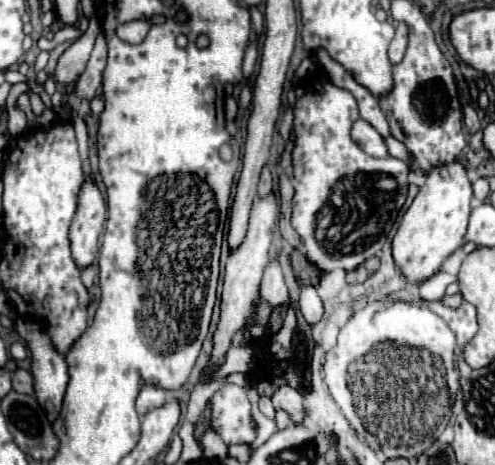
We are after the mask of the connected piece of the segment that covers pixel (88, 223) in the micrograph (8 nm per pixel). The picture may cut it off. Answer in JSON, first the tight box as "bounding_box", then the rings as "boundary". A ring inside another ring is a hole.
{"bounding_box":[69,183,107,269],"boundary":[[[87,183],[79,193],[79,207],[69,229],[73,261],[79,269],[95,263],[99,251],[99,235],[107,219],[107,205],[97,185]]]}

